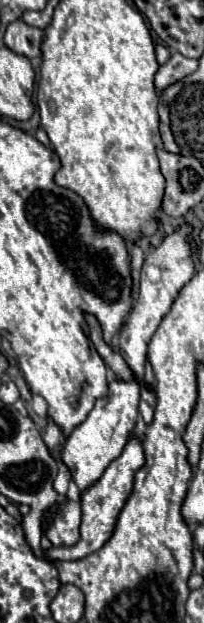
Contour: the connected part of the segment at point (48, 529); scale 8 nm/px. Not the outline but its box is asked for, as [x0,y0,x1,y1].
[43,500,81,546]

